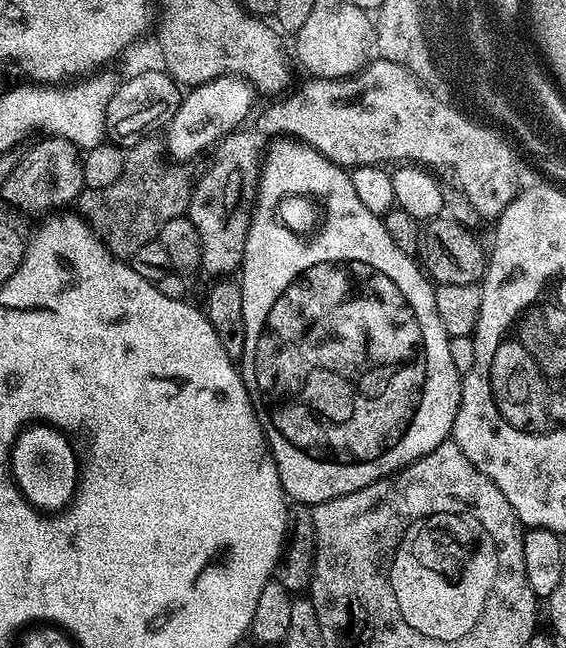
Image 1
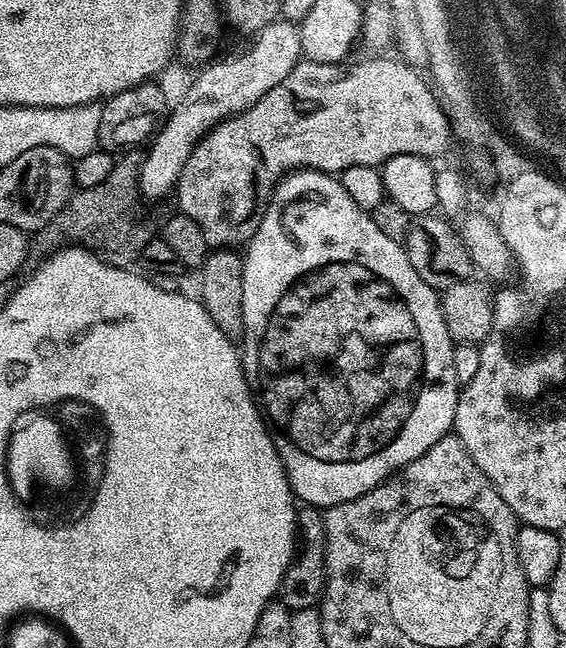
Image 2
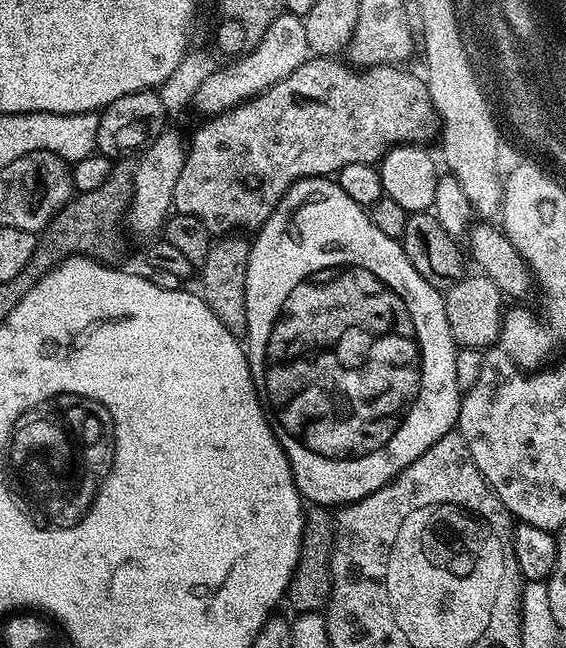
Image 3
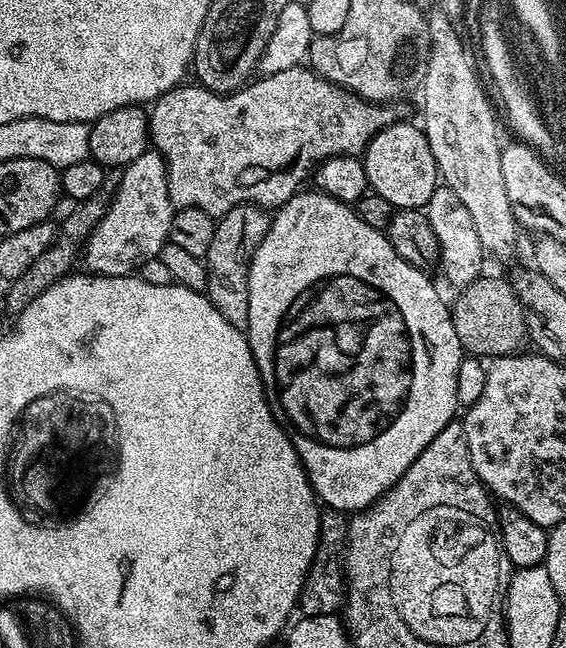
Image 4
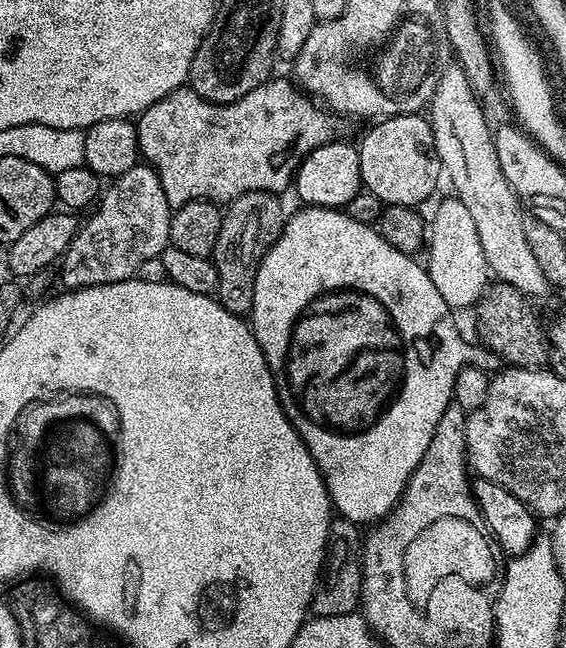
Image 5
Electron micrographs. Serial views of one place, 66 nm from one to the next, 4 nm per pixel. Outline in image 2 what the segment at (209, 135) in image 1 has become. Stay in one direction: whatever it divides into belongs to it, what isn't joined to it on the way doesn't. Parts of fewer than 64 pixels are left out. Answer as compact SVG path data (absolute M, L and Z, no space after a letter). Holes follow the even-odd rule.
M277 18L265 26L255 37L253 48L240 52L237 56L228 56L225 60L217 59L207 66L192 80L192 85L184 92L180 101L175 101L159 132L151 137L140 162L140 179L138 192L148 200L160 200L175 189L178 178L182 174L182 166L186 166L186 158L194 150L194 146L210 129L245 112L262 94L274 90L290 70L302 59L302 38L300 29L295 23Z

